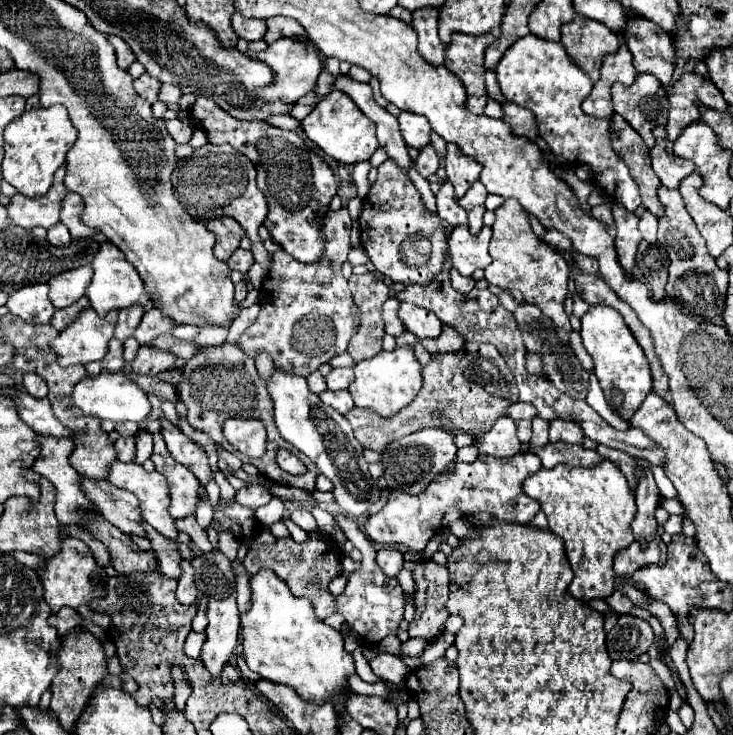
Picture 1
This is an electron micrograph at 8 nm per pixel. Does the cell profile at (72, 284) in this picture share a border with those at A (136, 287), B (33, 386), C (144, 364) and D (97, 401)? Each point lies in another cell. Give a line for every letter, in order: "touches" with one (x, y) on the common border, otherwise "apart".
A: touches (90, 280)
B: apart
C: apart
D: apart

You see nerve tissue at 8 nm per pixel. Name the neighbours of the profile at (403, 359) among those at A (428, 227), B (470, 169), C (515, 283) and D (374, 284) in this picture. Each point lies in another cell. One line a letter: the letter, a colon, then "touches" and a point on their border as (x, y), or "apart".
A: apart
B: apart
C: apart
D: touches (369, 357)

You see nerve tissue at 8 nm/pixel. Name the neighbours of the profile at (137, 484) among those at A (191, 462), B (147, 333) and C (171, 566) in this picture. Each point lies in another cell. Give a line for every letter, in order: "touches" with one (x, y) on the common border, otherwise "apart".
A: apart
B: apart
C: touches (158, 531)

